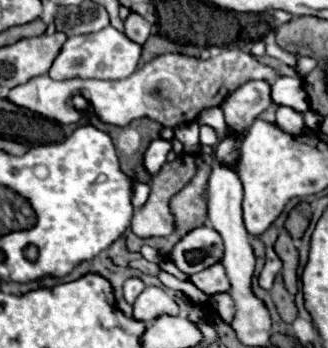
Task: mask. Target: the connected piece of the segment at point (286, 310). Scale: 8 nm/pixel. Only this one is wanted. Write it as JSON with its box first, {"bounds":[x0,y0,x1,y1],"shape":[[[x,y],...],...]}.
{"bounds":[269,274,297,324],"shape":[[[281,274],[275,278],[275,284],[273,284],[273,288],[269,290],[269,294],[271,294],[271,298],[273,298],[275,306],[277,306],[279,316],[281,316],[287,324],[291,324],[291,322],[297,318],[297,306],[295,306],[295,302],[293,302],[293,296],[287,292]]]}

